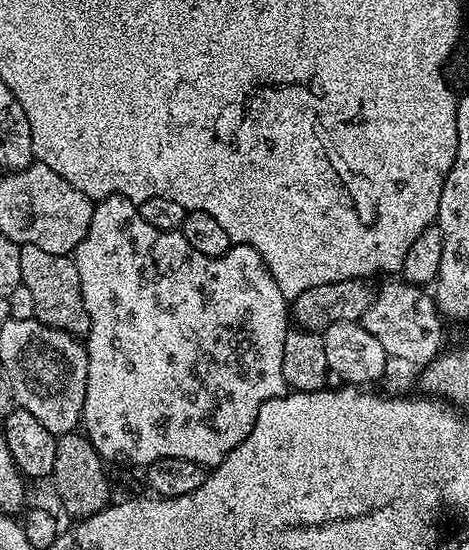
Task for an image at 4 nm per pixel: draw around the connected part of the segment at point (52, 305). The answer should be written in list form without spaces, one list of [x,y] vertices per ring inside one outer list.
[[[20,245],[22,278],[20,282],[34,294],[34,317],[46,326],[68,332],[77,338],[87,337],[90,330],[90,314],[86,314],[86,302],[82,302],[82,282],[78,278],[78,266],[71,255],[49,254],[38,246]]]

